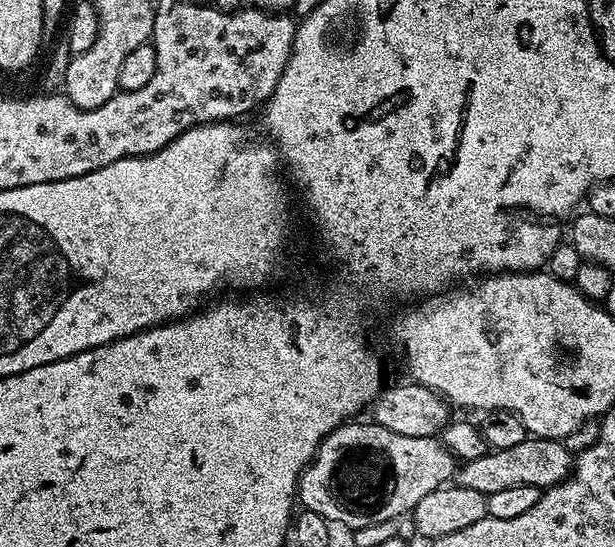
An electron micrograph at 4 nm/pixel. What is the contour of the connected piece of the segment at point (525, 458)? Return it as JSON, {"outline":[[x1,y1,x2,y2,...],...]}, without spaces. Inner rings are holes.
{"outline":[[526,436,525,441,515,447,490,451,482,458,464,462,455,474,456,484,486,495,504,491,506,487,539,487,542,491,550,489,552,485,564,481,573,468,574,454,569,454,565,445,564,440]]}

